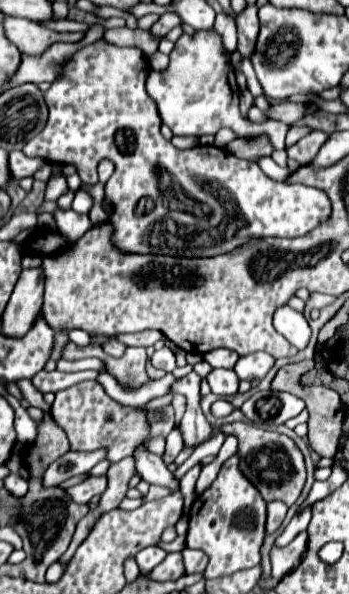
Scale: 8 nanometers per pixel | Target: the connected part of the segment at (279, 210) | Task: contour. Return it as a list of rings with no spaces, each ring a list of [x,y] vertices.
[[[98,39],[92,45],[86,45],[84,49],[80,49],[66,65],[62,71],[62,77],[56,79],[52,83],[52,87],[44,93],[44,99],[48,103],[50,109],[50,117],[46,127],[32,139],[26,143],[26,147],[22,149],[26,155],[30,157],[44,157],[50,163],[58,163],[58,165],[68,165],[74,163],[78,167],[78,175],[82,177],[82,181],[86,183],[98,183],[98,173],[96,173],[96,165],[100,163],[100,159],[110,159],[116,165],[114,175],[106,181],[106,199],[112,203],[114,215],[110,217],[112,225],[114,225],[114,243],[118,245],[118,249],[126,251],[126,253],[152,253],[152,255],[176,255],[176,257],[216,257],[222,253],[230,253],[236,247],[244,245],[250,239],[258,239],[258,237],[302,237],[306,233],[310,233],[310,229],[316,229],[322,221],[326,221],[326,217],[330,217],[332,213],[332,205],[330,205],[330,197],[326,197],[326,193],[322,193],[322,189],[314,189],[308,185],[298,185],[298,183],[284,183],[284,181],[274,181],[270,179],[254,161],[246,161],[246,159],[238,159],[236,155],[232,155],[226,149],[214,147],[214,145],[198,145],[192,149],[178,149],[174,147],[170,141],[164,139],[164,135],[160,133],[160,117],[158,117],[158,109],[154,105],[154,99],[146,93],[146,77],[150,73],[150,65],[148,59],[144,55],[142,49],[138,47],[118,47],[112,43],[106,43],[104,39]]]

